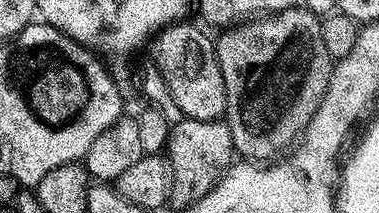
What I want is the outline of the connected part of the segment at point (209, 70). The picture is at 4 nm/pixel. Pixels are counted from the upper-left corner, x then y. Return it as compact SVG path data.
M179 21L158 31L152 39L152 44L154 43L153 66L164 77L164 81L172 93L173 100L176 101L176 105L180 105L180 109L185 118L199 119L200 121L221 119L226 113L224 73L220 73L215 40L213 38L210 40L209 37L201 31L203 28L201 26L198 27L193 27L190 21Z

